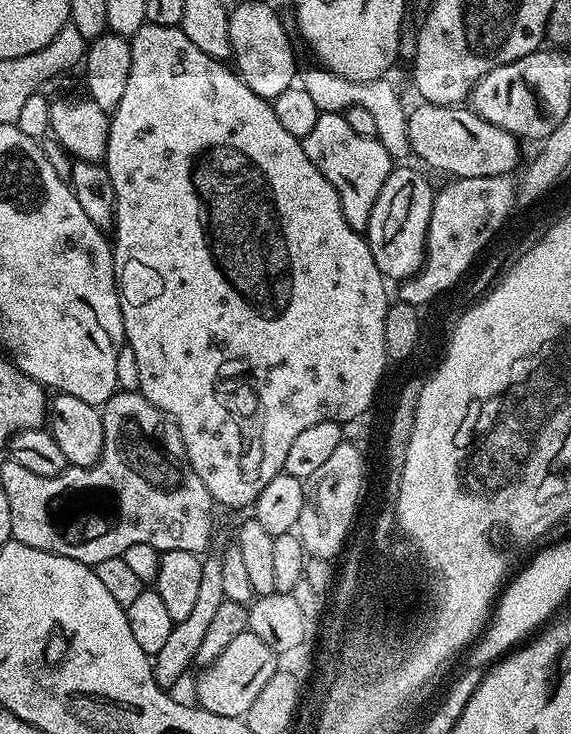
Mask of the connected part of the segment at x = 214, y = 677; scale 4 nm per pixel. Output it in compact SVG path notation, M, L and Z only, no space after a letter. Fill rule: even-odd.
M245 630L218 654L213 664L207 665L196 684L195 703L201 708L210 710L210 714L222 714L223 716L247 717L254 698L262 694L262 686L274 678L278 670L276 664L277 653L258 634Z

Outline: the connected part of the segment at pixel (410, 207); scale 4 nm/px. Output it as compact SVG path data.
M406 166L393 167L386 182L382 182L378 202L374 202L374 210L370 210L366 233L370 254L374 254L374 262L380 273L389 281L399 282L415 277L423 269L434 195L434 188L428 185L422 173L402 167Z

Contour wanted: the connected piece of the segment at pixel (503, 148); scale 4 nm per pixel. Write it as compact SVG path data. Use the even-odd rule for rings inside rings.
M417 103L417 108L407 113L409 146L411 155L425 160L432 168L441 168L452 178L482 178L483 176L503 176L511 173L516 159L520 156L521 145L512 133L483 120L468 106L449 106L446 104Z

